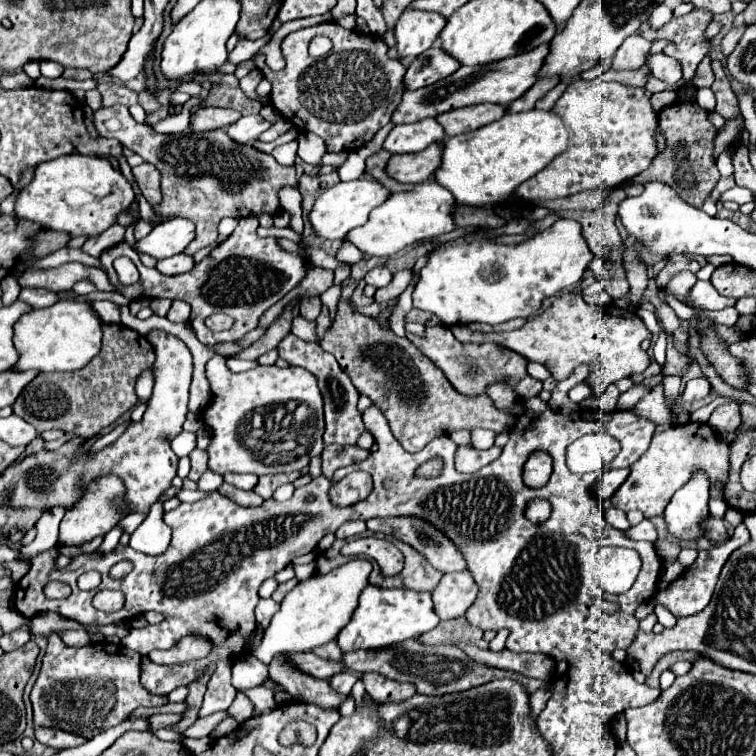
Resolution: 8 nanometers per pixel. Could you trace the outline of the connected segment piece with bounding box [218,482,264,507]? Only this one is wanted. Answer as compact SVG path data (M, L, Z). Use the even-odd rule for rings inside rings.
M223 482L218 491L232 501L235 501L235 503L237 503L238 505L244 507L257 506L264 501L253 490L245 491L226 482Z

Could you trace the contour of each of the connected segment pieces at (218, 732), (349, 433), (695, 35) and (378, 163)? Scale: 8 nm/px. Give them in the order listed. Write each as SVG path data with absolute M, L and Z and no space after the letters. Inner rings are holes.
M225 719L225 721L221 721L213 731L211 731L211 739L217 739L217 737L221 737L221 735L227 735L227 733L231 733L235 727L237 727L239 723L237 721L233 721L233 719Z
M287 335L285 339L279 341L277 345L277 351L279 351L279 357L285 359L289 365L297 365L297 367L303 367L307 369L309 373L313 373L317 377L317 385L321 389L321 395L323 395L323 403L325 403L325 435L323 435L323 441L329 445L329 443L337 443L337 445L355 445L357 439L361 437L361 433L365 431L363 427L363 421L361 421L361 413L357 411L357 399L359 399L359 393L357 389L353 387L351 379L343 373L343 369L339 367L337 359L323 351L319 343L307 343L307 341L301 341L299 337L295 335Z
M693 9L691 13L671 19L667 25L663 25L659 31L645 31L643 37L647 41L659 41L665 39L669 45L665 45L663 53L677 59L683 69L683 79L691 80L701 59L709 53L711 41L703 37L707 25L711 23L713 13L707 9Z
M379 149L377 153L373 153L373 155L367 159L367 169L365 169L365 171L367 171L371 177L375 177L377 181L387 187L392 193L413 188L412 185L402 184L393 180L385 173L385 167L387 167L389 157L391 157L391 153L387 153L385 149Z

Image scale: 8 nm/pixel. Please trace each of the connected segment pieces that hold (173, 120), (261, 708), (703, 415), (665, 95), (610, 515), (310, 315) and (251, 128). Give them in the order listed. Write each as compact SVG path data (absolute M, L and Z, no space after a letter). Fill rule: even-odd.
M193 96L185 103L183 110L179 114L166 117L158 123L152 125L157 133L161 134L182 134L189 129L191 109L202 104L200 97Z
M259 685L259 687L251 687L251 689L241 689L241 693L245 693L251 703L255 705L255 715L259 713L269 713L275 707L275 699L273 699L273 691L267 685Z
M717 397L713 401L711 401L709 404L693 412L690 415L690 421L699 422L699 423L707 423L710 418L711 413L714 411L714 409L717 406L723 405L724 403L731 403L731 402L732 402L732 399L729 399L727 397Z
M663 91L663 93L653 93L651 95L651 105L655 113L661 113L663 109L671 107L671 103L675 103L677 93L675 91Z
M611 507L611 509L605 511L605 519L607 519L609 525L613 525L615 529L621 529L621 531L627 531L631 527L629 521L627 521L627 517L625 517L625 513L621 509L615 509L615 507Z
M311 297L311 299L303 299L301 301L301 315L309 321L315 321L319 317L321 311L321 299L319 297Z
M247 115L247 117L241 117L235 125L229 125L227 133L231 133L231 137L237 143L247 143L247 141L257 139L269 127L271 123L265 121L261 115Z

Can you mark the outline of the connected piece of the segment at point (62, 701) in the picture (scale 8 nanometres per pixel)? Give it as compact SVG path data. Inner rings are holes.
M49 635L49 645L43 657L41 673L31 691L31 703L35 711L37 727L55 727L69 733L77 733L85 739L99 735L101 731L125 721L137 707L159 707L169 703L167 697L151 695L139 681L141 673L141 655L115 643L93 643L87 647L67 647L57 635Z

